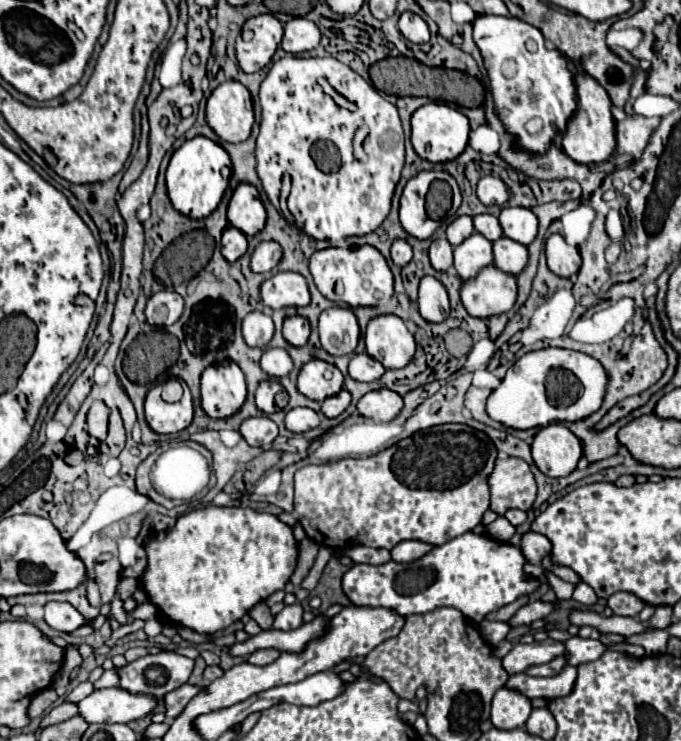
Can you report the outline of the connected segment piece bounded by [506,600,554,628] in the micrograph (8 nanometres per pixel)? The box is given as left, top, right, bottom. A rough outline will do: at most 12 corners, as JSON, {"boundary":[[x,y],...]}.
{"boundary":[[536,600],[522,606],[506,622],[510,628],[528,626],[548,616],[554,604]]}

